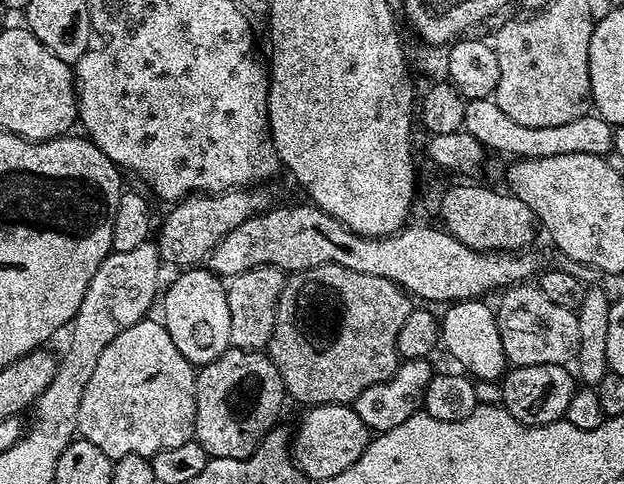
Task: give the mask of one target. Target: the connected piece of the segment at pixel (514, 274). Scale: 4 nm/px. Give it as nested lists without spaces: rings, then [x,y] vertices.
[[[306,201],[296,204],[295,207],[274,205],[270,210],[244,221],[244,225],[236,225],[232,233],[224,236],[220,245],[216,245],[208,256],[208,267],[219,277],[233,277],[257,267],[278,267],[284,273],[293,273],[325,263],[344,265],[344,269],[356,269],[356,273],[372,273],[372,277],[391,279],[415,300],[427,299],[430,303],[442,303],[441,305],[486,297],[489,291],[498,293],[505,288],[525,284],[529,280],[526,278],[530,274],[533,276],[539,270],[538,259],[533,255],[533,250],[477,251],[475,247],[460,242],[455,235],[451,235],[441,226],[438,227],[407,225],[393,235],[383,235],[382,238],[377,239],[371,235],[358,235],[340,221],[336,221],[336,217],[324,213],[319,207]]]

